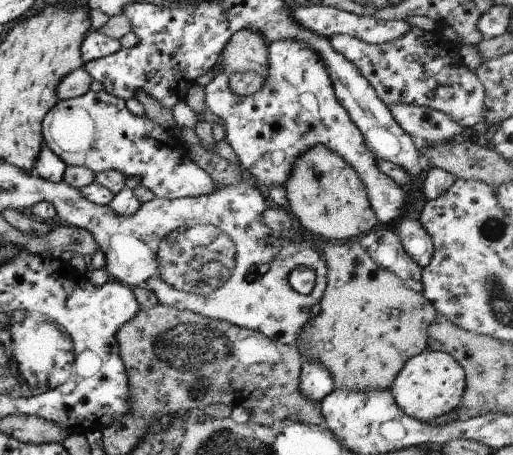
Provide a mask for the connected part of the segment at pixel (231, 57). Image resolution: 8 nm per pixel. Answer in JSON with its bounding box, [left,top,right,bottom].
[218,28,269,77]

